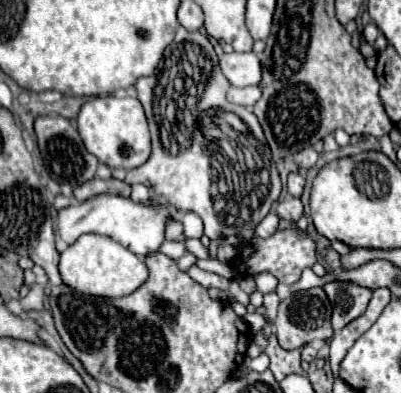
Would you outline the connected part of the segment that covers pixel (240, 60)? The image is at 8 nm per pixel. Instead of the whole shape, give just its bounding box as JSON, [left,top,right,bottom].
[219,53,261,87]

